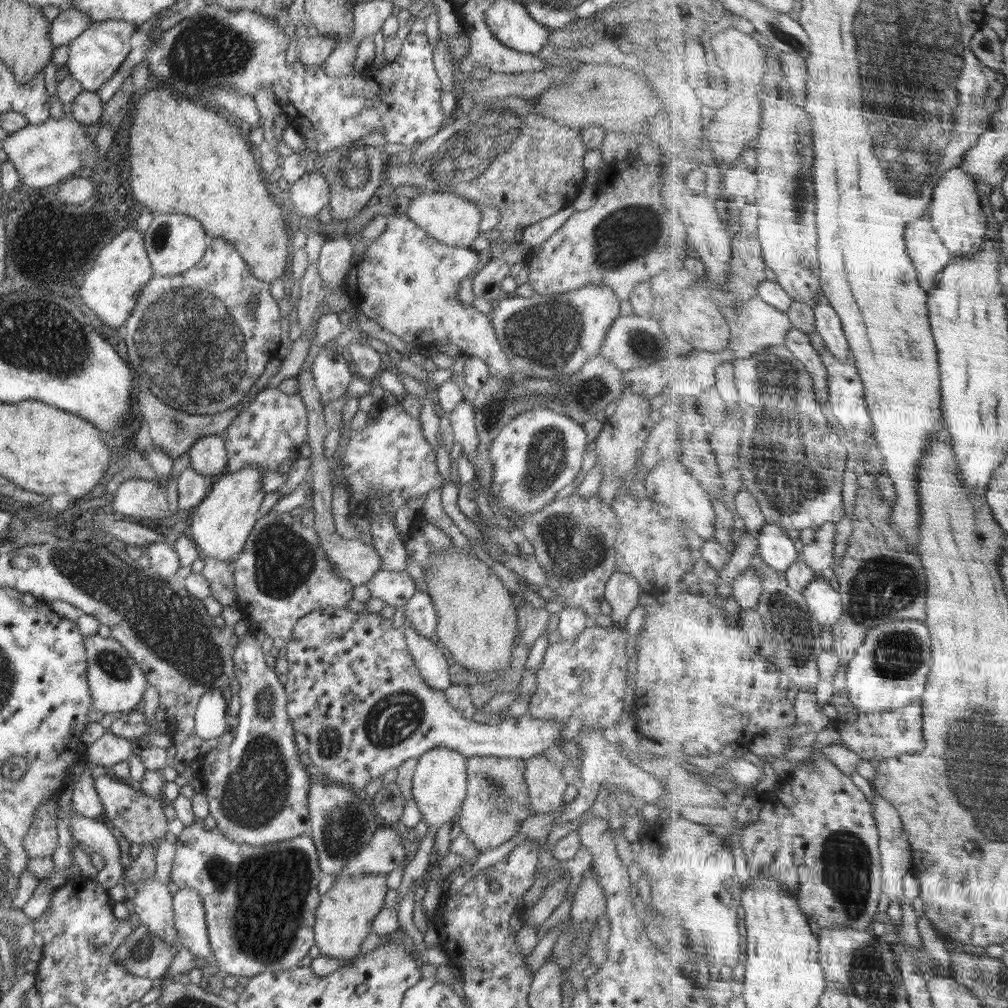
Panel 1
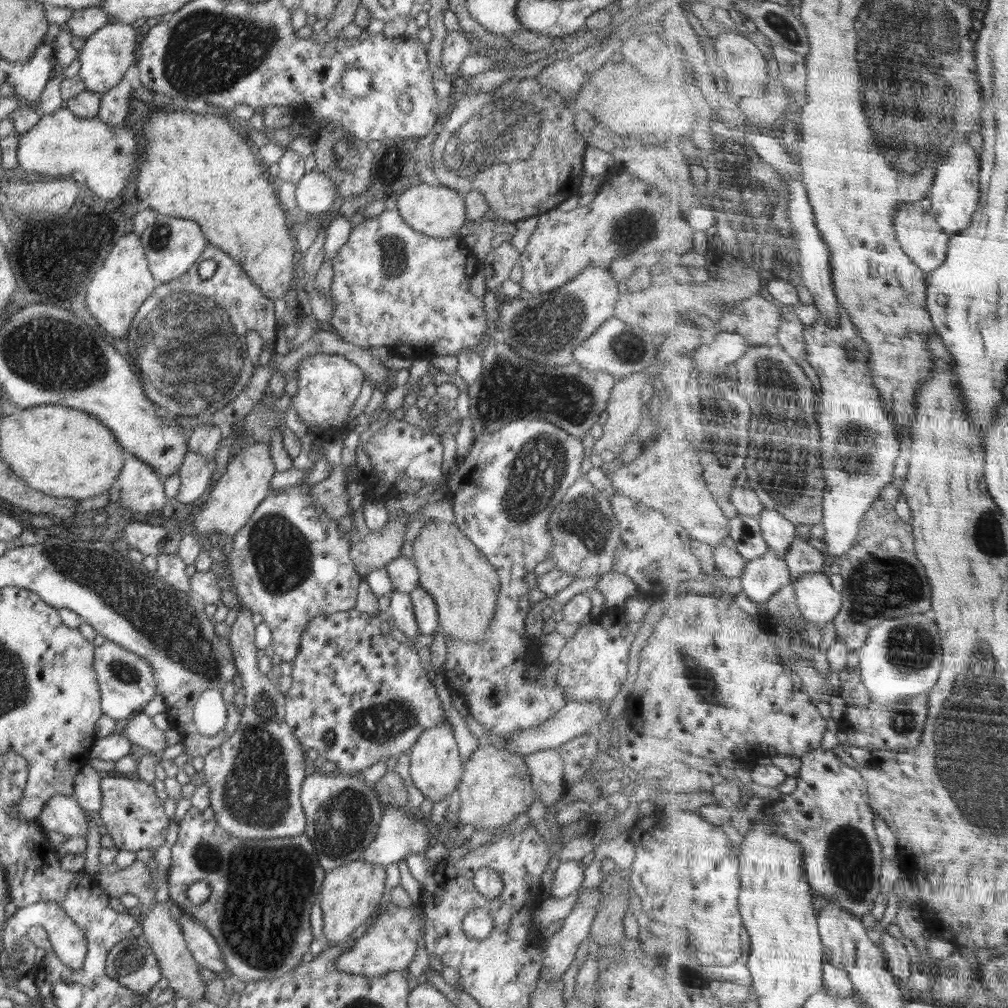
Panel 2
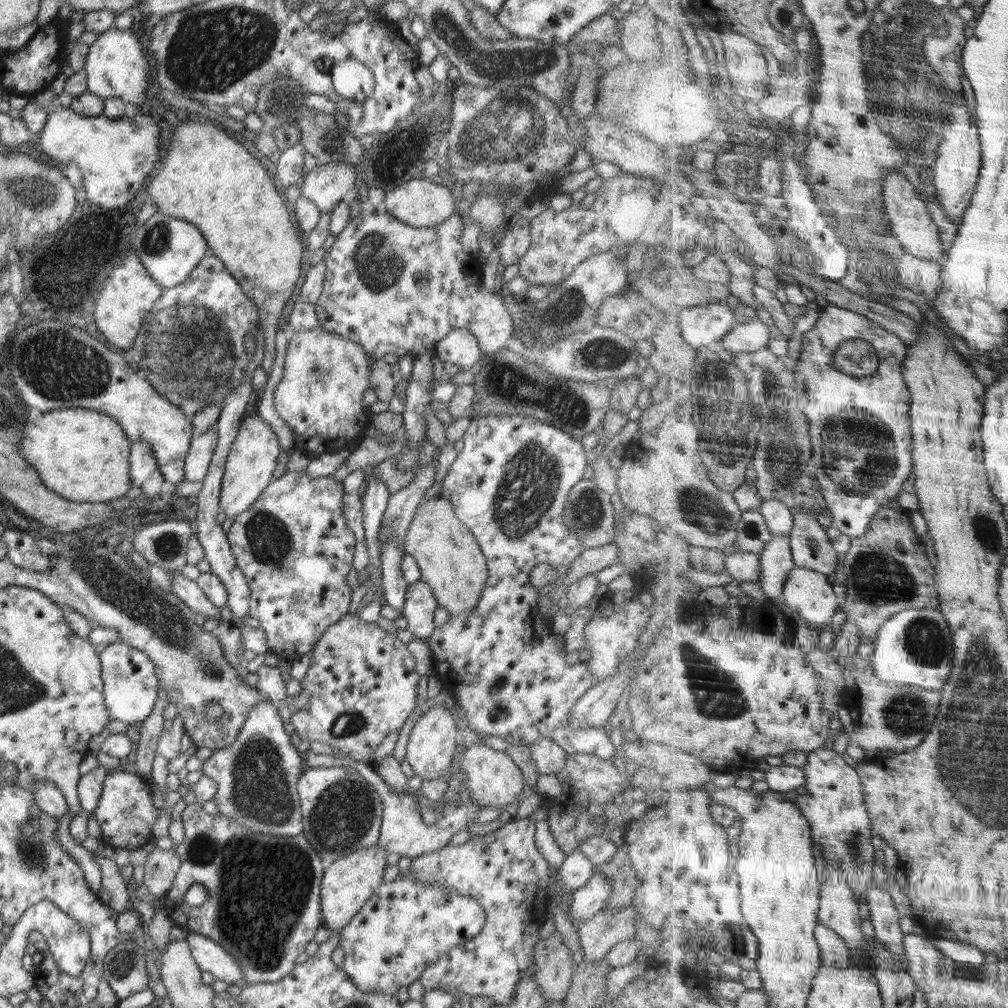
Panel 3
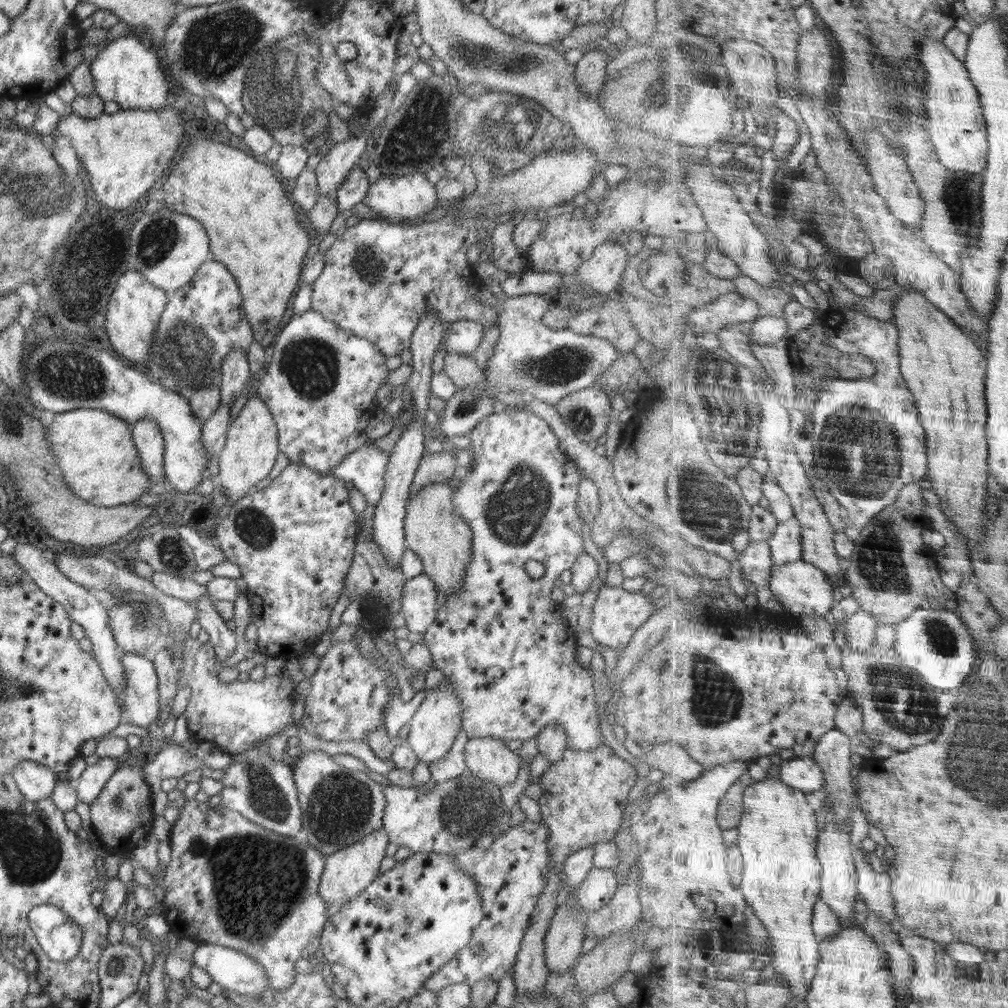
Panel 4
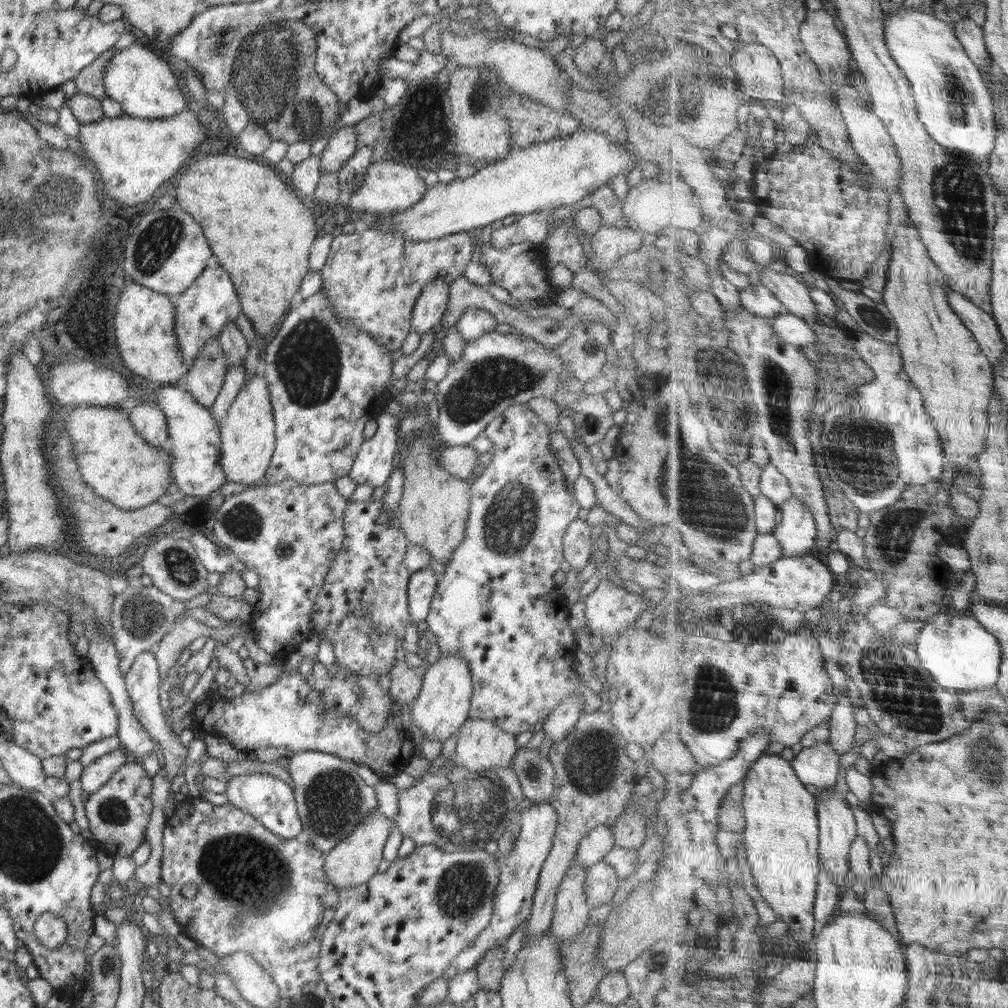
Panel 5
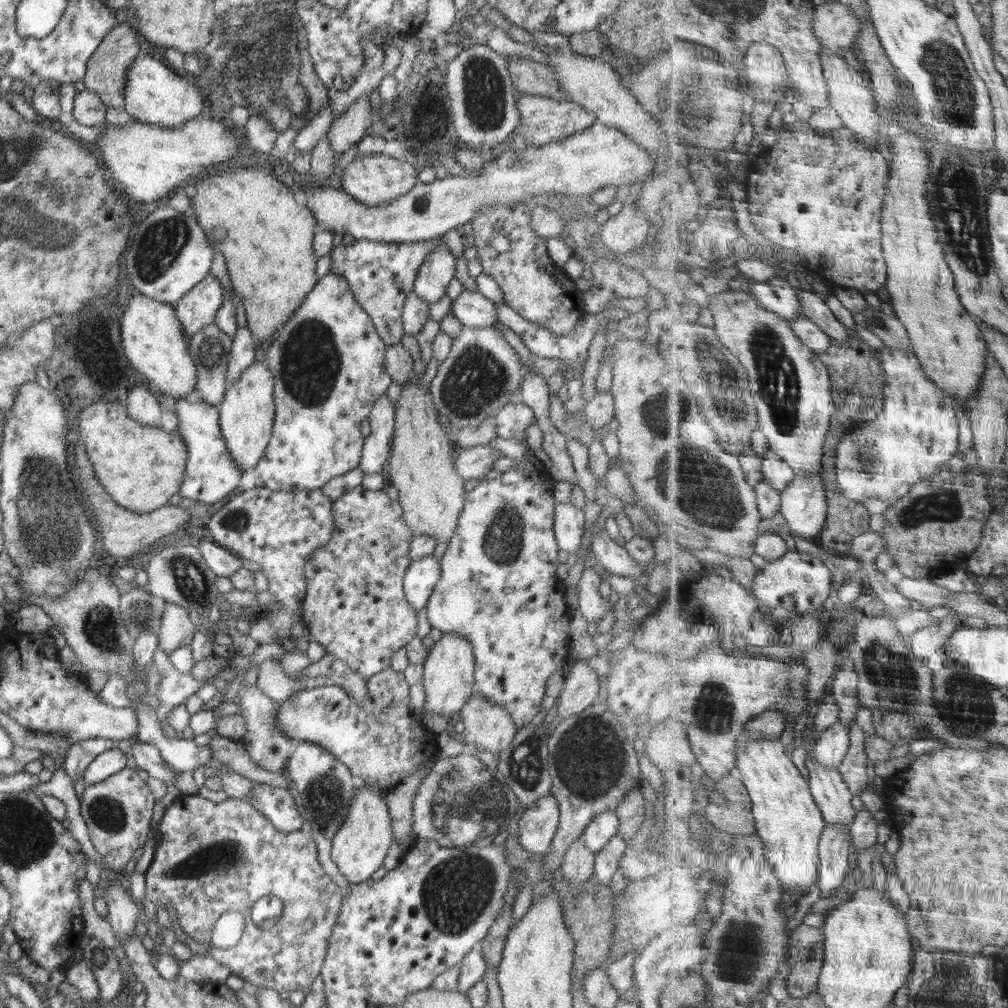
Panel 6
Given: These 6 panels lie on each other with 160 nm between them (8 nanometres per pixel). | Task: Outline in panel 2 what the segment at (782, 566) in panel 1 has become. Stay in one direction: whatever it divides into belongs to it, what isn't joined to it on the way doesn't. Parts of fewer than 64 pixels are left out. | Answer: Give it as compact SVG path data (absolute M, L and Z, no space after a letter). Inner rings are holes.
M766 509L760 517L766 542L770 544L772 551L786 558L792 545L798 541L797 524L774 509Z

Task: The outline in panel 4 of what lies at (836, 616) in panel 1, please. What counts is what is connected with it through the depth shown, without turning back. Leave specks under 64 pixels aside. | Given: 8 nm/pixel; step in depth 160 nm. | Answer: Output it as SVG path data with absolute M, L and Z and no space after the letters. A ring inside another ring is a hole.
M807 560L789 562L784 566L775 566L771 576L772 592L781 600L783 610L797 617L811 616L826 619L838 600L834 599L834 588L838 581L834 580L825 570L818 568Z

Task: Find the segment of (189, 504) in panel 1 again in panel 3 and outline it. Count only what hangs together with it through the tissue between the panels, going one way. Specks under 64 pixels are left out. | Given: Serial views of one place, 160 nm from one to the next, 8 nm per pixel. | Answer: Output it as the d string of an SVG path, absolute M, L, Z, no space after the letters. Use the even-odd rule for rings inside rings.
M216 428L208 429L198 434L193 431L189 451L185 460L185 480L200 482L204 480L211 463L211 456L217 447L218 431Z

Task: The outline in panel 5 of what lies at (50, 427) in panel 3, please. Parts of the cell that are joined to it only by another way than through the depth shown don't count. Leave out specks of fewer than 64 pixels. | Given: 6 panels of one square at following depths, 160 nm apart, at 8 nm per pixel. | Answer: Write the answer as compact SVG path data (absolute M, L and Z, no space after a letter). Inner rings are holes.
M93 406L76 408L68 420L77 468L86 484L103 499L122 510L138 510L168 491L171 476L171 456L150 446L133 427L126 410L116 407Z

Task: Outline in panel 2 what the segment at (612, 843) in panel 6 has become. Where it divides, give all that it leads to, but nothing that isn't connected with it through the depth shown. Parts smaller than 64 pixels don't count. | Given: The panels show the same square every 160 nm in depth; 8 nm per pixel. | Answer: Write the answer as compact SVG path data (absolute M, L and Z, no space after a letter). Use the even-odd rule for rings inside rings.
M598 888L580 889L577 892L575 905L563 919L563 926L548 938L540 977L551 983L562 980L562 975L575 959L578 945L590 936L591 924L600 901L601 892Z

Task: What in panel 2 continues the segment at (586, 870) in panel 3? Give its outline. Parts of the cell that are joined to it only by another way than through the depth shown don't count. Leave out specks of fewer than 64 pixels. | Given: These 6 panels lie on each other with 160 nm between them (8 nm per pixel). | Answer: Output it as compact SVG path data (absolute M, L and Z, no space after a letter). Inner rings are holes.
M578 860L560 861L554 874L550 895L555 899L563 899L577 894L584 880L585 866Z

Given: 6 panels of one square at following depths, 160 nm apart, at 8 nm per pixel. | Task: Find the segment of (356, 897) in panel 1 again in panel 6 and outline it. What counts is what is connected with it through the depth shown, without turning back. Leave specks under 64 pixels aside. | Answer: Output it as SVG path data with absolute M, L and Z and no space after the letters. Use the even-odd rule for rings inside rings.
M362 785L360 790L356 790L348 815L334 835L330 858L349 883L368 882L372 874L383 866L392 840L391 818L385 800L380 798L378 792Z

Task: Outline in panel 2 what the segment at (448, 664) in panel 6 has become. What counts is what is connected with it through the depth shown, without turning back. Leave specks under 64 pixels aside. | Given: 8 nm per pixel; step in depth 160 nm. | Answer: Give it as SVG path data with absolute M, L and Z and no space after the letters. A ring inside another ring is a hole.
M438 726L438 728L430 728L430 730L422 732L422 736L418 736L418 740L414 742L414 746L408 754L411 780L425 800L436 804L444 798L451 798L451 795L458 790L464 768L454 734L450 728Z

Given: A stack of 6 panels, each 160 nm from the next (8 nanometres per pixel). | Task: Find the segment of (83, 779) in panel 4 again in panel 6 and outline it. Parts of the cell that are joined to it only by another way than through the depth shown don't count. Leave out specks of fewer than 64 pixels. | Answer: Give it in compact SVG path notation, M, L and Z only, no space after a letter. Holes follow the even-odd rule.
M121 748L102 752L97 758L94 758L93 762L90 762L83 776L85 785L100 784L106 778L127 768L127 759L127 752L122 751Z

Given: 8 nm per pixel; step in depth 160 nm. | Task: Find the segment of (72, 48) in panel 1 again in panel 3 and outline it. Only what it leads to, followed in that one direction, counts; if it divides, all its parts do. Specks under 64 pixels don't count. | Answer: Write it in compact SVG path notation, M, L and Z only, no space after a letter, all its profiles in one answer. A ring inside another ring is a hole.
M113 26L89 46L83 68L87 74L87 90L103 99L119 97L126 103L144 104L149 89L149 65L146 58L142 45L130 29L120 30Z

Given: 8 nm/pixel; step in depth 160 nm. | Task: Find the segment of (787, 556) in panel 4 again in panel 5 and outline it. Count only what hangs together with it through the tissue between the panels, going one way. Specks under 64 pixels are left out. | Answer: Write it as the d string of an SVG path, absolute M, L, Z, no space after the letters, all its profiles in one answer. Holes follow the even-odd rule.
M794 495L780 509L783 521L776 528L774 536L784 547L784 554L800 556L813 553L817 546L819 526L811 506Z

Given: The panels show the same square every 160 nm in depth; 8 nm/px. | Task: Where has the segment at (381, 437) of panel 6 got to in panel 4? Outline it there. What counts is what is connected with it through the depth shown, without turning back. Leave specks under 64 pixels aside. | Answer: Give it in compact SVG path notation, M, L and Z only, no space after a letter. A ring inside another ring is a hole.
M364 443L350 455L346 455L333 470L332 476L352 482L366 497L368 505L374 506L385 487L384 473L387 469L389 453L373 445Z

